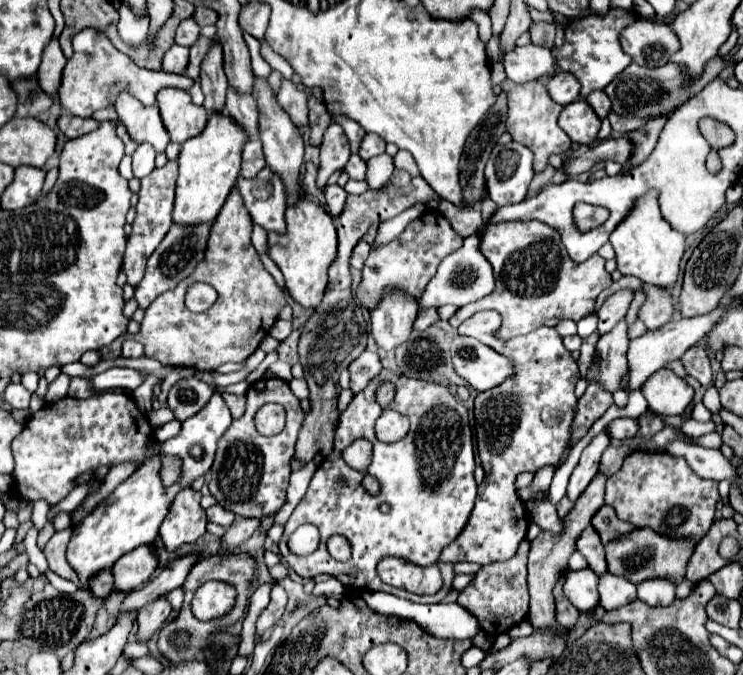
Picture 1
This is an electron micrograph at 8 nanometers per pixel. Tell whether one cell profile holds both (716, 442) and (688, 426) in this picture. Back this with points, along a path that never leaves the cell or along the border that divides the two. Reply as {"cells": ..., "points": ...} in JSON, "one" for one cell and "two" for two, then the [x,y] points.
{"cells":"two","points":[[693,438],[705,436],[716,431]]}

